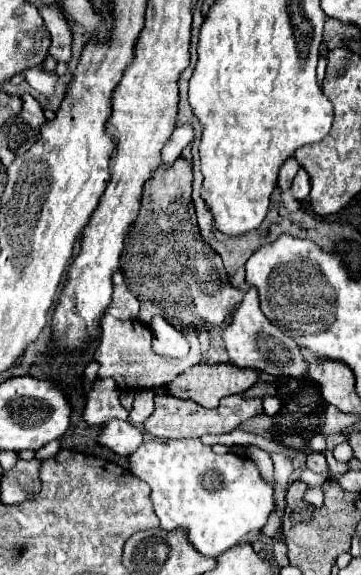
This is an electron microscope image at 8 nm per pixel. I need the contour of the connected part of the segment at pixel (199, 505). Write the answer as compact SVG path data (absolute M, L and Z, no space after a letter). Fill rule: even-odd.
M145 440L135 452L129 454L129 472L151 486L155 514L161 522L159 526L167 532L185 530L191 546L203 556L215 558L241 542L247 532L263 528L273 508L273 488L261 480L253 460L237 454L219 456L211 446L205 446L199 440Z

